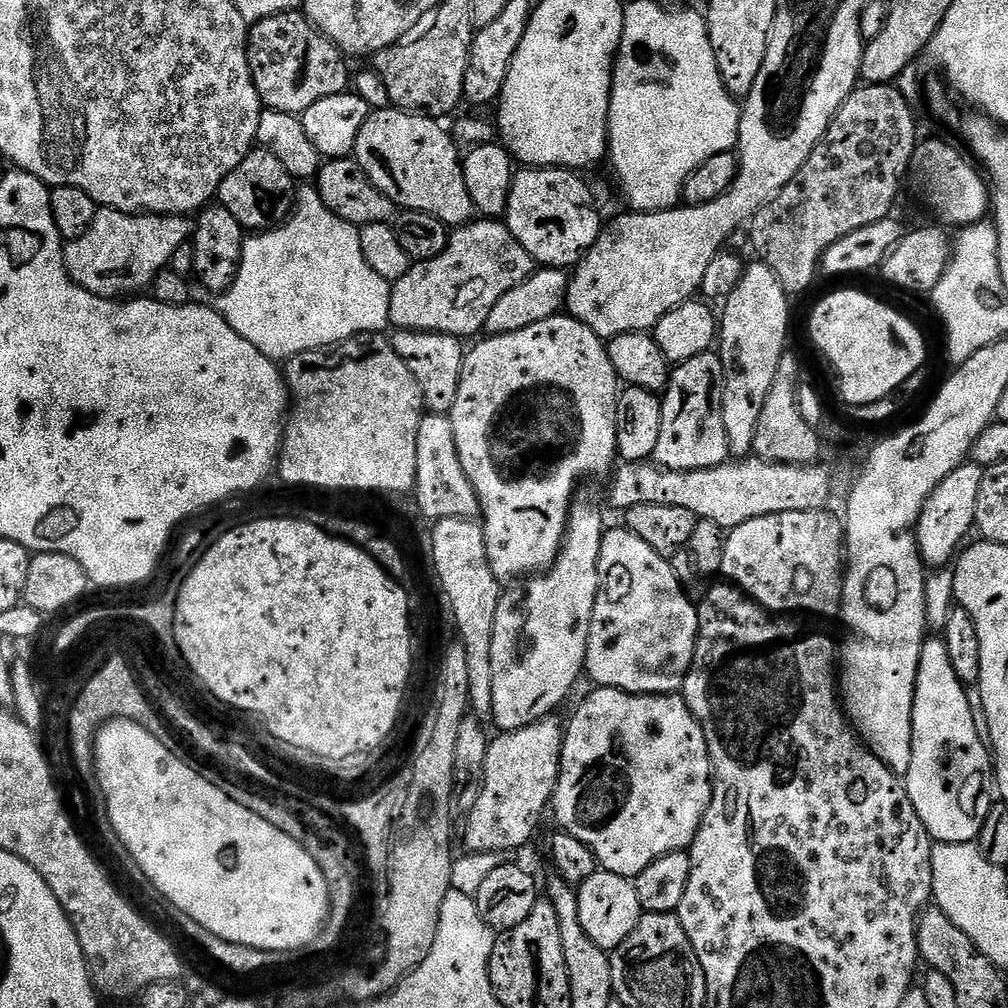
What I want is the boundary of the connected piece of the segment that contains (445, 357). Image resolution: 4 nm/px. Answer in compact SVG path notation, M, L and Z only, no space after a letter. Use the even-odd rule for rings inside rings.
M399 330L391 333L392 348L410 366L410 374L418 382L422 390L424 407L432 414L451 413L454 402L458 398L458 386L460 375L464 365L466 348L461 337L450 334L438 334L437 332L401 332Z

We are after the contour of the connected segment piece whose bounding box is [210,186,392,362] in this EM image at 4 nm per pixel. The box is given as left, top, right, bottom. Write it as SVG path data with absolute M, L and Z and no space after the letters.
M304 186L297 191L291 216L279 228L245 239L238 278L225 292L213 295L210 306L250 346L262 350L266 358L287 362L303 352L332 350L346 340L383 333L390 324L391 293L392 284L378 278L362 254L360 228L334 215L315 187Z

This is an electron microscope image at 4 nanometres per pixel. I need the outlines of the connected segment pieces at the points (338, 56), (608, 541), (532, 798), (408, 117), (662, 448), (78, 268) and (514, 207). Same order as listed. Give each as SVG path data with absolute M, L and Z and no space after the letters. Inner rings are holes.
M300 10L279 12L270 18L255 21L248 29L248 61L260 103L273 112L303 114L310 110L310 106L314 106L314 102L322 102L322 98L342 94L350 88L349 61L344 53L333 40L321 34Z
M619 526L613 530L605 531L602 538L602 550L598 554L598 594L594 602L592 611L592 621L590 622L590 638L588 639L588 649L586 650L586 676L593 681L593 685L602 688L621 688L623 692L634 692L642 696L666 696L676 694L684 687L684 678L688 675L688 669L692 667L694 650L696 649L696 637L700 635L698 622L700 613L695 603L691 604L689 593L680 585L680 579L676 577L676 571L672 569L669 561L663 560L638 534L628 531L627 527Z
M555 715L545 716L542 720L535 720L530 726L519 728L513 732L500 732L491 737L488 749L486 750L486 766L484 767L484 785L478 794L478 802L474 806L472 812L467 813L464 824L464 844L469 853L473 852L494 852L504 850L520 850L523 844L528 844L532 840L532 835L536 832L536 827L540 824L540 819L544 816L544 811L549 811L552 803L552 795L556 793L556 779L560 776L560 755L562 754L562 746L564 745L564 728L556 721Z
M395 106L386 108L378 108L369 111L366 122L362 126L362 130L358 130L358 142L356 143L356 151L354 159L359 164L360 169L368 175L370 182L374 182L374 186L378 186L378 190L382 190L382 194L386 194L386 198L390 198L395 202L397 209L407 210L409 212L421 212L422 214L430 214L434 218L438 218L443 224L448 225L449 229L455 230L469 223L473 219L474 209L472 207L472 199L466 190L466 178L464 177L464 166L462 163L462 152L456 141L453 139L453 133L443 128L439 119L431 116L417 116L415 112L402 112Z
M709 350L675 365L668 377L668 386L662 393L662 427L658 434L658 446L654 446L652 460L658 468L669 468L678 472L716 468L729 459L726 422L722 422L722 394L724 393L724 371L719 355Z
M100 208L90 230L64 246L64 265L70 278L90 294L128 298L151 285L152 279L171 265L174 252L189 243L194 231L182 216L153 216Z
M524 166L513 175L506 223L537 265L546 268L575 269L596 245L602 231L600 212L592 192L567 168Z

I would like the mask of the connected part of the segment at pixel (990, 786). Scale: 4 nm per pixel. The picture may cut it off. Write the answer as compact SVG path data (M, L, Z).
M925 639L914 690L912 757L906 787L929 836L942 844L973 843L994 803L994 756L975 729L967 692L951 666L943 639Z

